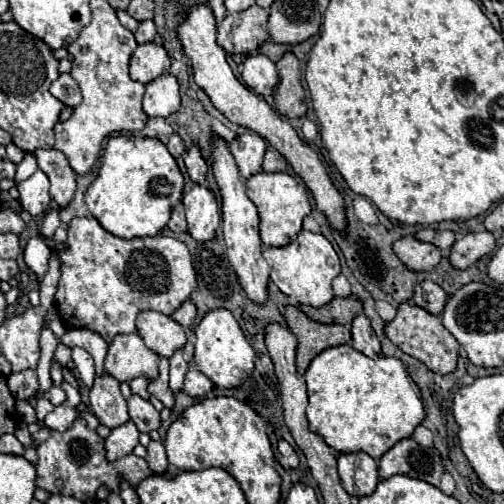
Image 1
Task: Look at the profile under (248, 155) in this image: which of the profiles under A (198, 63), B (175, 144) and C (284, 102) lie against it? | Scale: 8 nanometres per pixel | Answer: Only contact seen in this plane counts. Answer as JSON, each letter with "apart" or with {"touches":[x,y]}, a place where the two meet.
{"A":{"touches":[259,135]},"B":"apart","C":"apart"}

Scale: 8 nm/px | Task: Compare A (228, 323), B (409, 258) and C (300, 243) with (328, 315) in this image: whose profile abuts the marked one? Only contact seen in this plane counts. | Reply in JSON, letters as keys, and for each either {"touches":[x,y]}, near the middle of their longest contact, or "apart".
{"A":"apart","B":"apart","C":{"touches":[318,306]}}

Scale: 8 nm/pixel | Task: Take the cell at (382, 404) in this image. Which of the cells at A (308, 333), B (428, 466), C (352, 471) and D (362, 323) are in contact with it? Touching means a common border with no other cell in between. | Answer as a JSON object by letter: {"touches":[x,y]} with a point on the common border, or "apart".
{"A":{"touches":[323,350]},"B":{"touches":[392,446]},"C":{"touches":[359,450]},"D":{"touches":[364,353]}}

